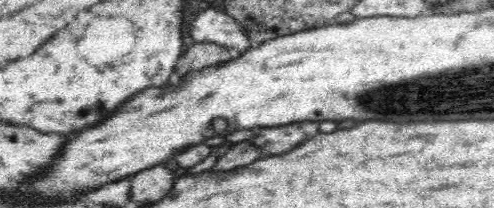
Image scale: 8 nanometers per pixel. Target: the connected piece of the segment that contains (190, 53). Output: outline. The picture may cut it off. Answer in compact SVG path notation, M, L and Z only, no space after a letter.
M195 43L182 55L183 66L177 70L179 76L191 70L201 70L203 67L215 66L231 59L229 49L215 43Z

